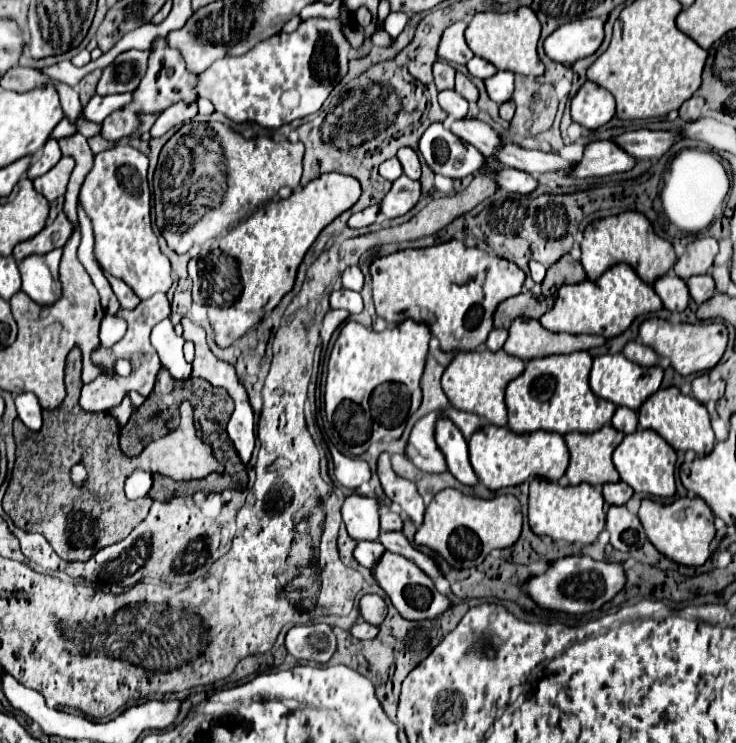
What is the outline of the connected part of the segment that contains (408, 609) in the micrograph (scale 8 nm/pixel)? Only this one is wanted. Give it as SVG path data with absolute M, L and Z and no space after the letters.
M388 551L382 553L382 557L374 565L374 579L386 591L392 605L398 609L398 613L404 619L412 619L412 621L434 619L450 607L450 601L434 589L432 579L426 573L420 573L420 567L414 561L408 561L406 557L400 557L396 553L388 553Z

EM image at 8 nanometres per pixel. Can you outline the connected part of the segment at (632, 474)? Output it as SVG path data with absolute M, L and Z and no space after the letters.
M638 429L632 435L626 435L622 443L614 449L612 455L614 467L620 473L620 481L628 483L636 493L648 493L654 497L672 497L676 491L674 483L674 463L676 463L676 451L658 437L656 431L644 431Z

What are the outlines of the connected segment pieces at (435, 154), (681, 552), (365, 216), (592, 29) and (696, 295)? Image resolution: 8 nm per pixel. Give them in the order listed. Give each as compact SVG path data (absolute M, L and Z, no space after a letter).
M432 123L420 137L420 153L434 173L450 179L462 179L480 171L484 157L482 153L462 143L442 123Z
M684 497L670 505L660 505L660 503L654 503L652 499L644 499L638 511L638 519L650 543L674 563L698 567L698 565L704 565L704 561L710 557L710 541L716 535L714 515L700 497L694 497L694 499Z
M372 205L372 207L366 207L364 211L360 211L360 213L354 213L352 217L350 217L350 221L348 221L348 225L350 227L368 227L368 225L372 225L372 223L376 223L376 219L378 219L378 211L380 211L380 205Z
M596 17L560 25L546 41L544 51L552 61L574 63L576 59L592 55L604 41L604 23Z
M696 275L696 277L690 277L688 281L686 281L686 285L688 285L688 289L690 289L690 295L692 295L692 299L700 305L700 303L704 303L704 301L708 301L712 295L714 295L714 279L712 279L712 275Z

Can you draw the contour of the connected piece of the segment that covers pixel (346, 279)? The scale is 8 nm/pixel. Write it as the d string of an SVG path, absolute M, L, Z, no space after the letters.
M348 267L342 273L342 287L352 289L352 291L360 291L364 285L364 275L360 271L360 267Z

